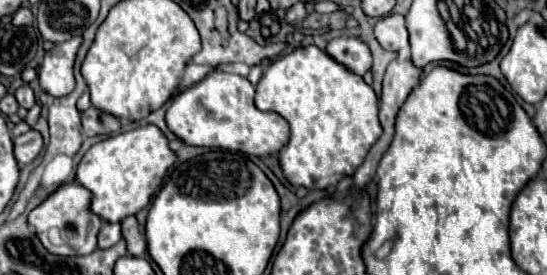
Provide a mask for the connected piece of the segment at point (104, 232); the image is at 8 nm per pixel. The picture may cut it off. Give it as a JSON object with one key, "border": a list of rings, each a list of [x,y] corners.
{"border":[[[104,222],[102,228],[100,228],[100,234],[98,234],[98,248],[100,250],[112,248],[120,238],[122,238],[120,224],[108,224],[108,222]]]}

